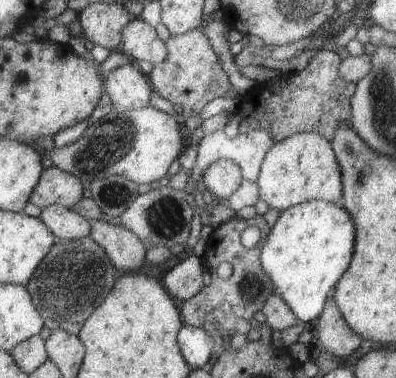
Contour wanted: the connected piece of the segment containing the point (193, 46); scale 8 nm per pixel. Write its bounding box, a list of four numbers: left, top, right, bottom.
[146,27,231,118]

